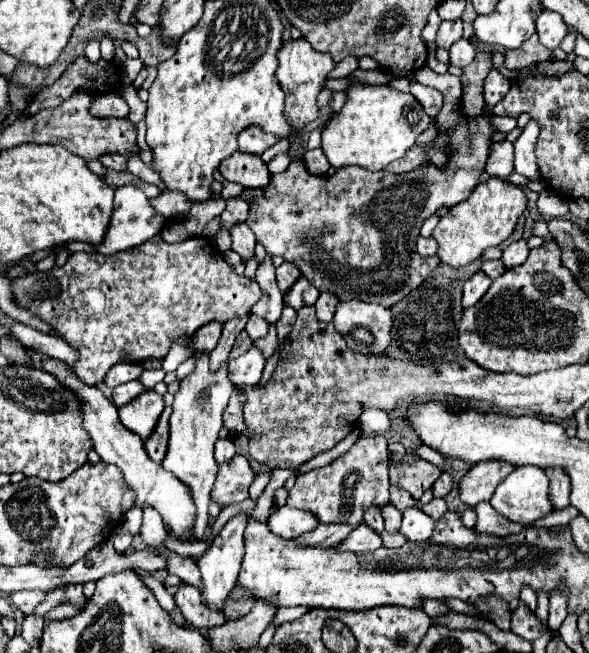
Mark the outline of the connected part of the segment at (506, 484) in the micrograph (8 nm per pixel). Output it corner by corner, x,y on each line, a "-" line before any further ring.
520,466
516,468
506,480
502,480
490,500
492,508
502,514
506,520
522,524
522,526
530,526
534,520
550,514
552,502
548,500
548,478
546,472
538,466

